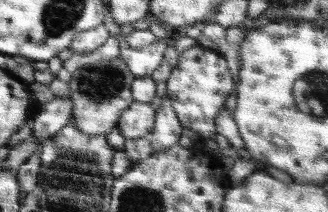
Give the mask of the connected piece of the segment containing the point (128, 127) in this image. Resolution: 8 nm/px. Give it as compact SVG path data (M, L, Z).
M134 101L134 104L121 114L117 126L125 139L141 138L152 130L155 120L157 120L157 113L151 107L151 101Z

